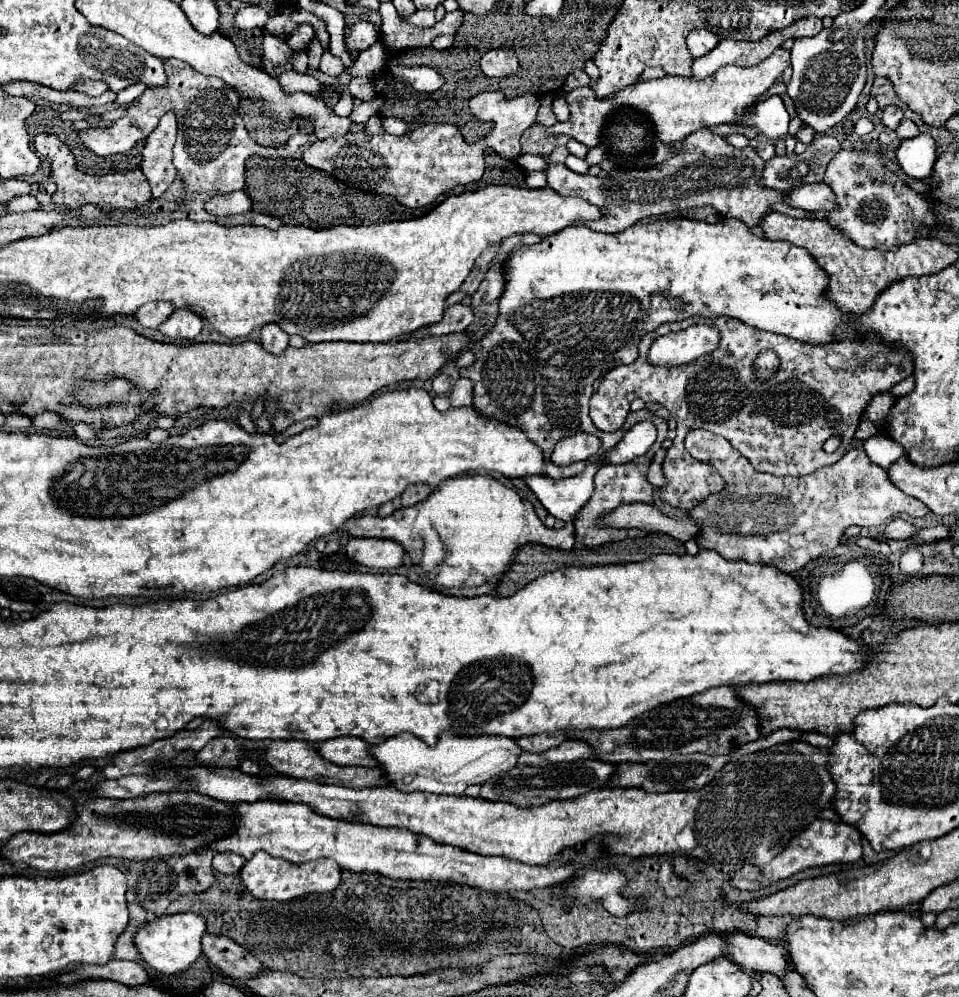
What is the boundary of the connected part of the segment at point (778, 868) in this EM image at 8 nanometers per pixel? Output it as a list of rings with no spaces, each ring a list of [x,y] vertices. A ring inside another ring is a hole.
[[[816,819],[811,823],[811,829],[807,833],[799,833],[795,841],[783,853],[775,855],[767,865],[745,865],[741,867],[733,877],[731,885],[737,889],[747,891],[759,891],[763,887],[769,887],[781,879],[791,877],[793,873],[799,873],[803,869],[811,867],[825,867],[825,865],[841,865],[841,863],[855,863],[861,859],[861,835],[855,827],[847,823],[833,823],[827,819]]]

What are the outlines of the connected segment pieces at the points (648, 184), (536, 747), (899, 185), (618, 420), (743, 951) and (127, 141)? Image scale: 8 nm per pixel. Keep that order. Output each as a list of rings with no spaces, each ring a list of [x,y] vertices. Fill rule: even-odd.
[[[699,131],[685,141],[671,143],[669,147],[677,149],[677,153],[661,165],[649,169],[629,169],[627,173],[615,177],[579,175],[567,169],[563,163],[551,163],[549,157],[545,157],[547,167],[543,173],[547,177],[547,185],[559,195],[577,195],[595,207],[607,207],[609,215],[603,215],[603,219],[589,225],[591,229],[601,233],[619,233],[645,217],[657,217],[663,213],[705,205],[711,205],[723,217],[737,217],[743,219],[747,227],[755,227],[761,225],[771,205],[787,199],[785,193],[761,185],[765,161],[751,145],[737,149],[729,145],[721,135]]]
[[[541,733],[539,737],[531,737],[531,739],[535,739],[535,741],[529,741],[527,737],[523,737],[523,739],[519,739],[517,743],[519,743],[519,747],[523,749],[523,751],[531,751],[531,753],[543,753],[543,751],[547,751],[547,749],[551,749],[551,747],[559,747],[563,741],[567,741],[569,737],[565,735],[565,733],[555,733],[555,735],[545,735],[545,733]]]
[[[841,151],[839,157],[835,157],[835,161],[827,167],[825,183],[835,191],[839,203],[839,207],[831,213],[807,213],[791,205],[775,205],[775,211],[791,217],[813,215],[815,219],[829,219],[833,227],[839,227],[847,233],[847,237],[851,237],[851,241],[865,249],[897,249],[907,241],[927,237],[935,227],[935,221],[931,221],[931,209],[927,209],[923,195],[915,193],[897,175],[889,173],[873,155]]]
[[[689,317],[683,321],[675,321],[675,323],[665,323],[661,327],[657,327],[653,333],[647,333],[641,341],[639,341],[639,357],[629,363],[629,365],[619,365],[613,367],[611,371],[607,371],[601,379],[599,389],[593,393],[591,397],[591,419],[595,423],[597,429],[607,431],[607,429],[621,429],[623,425],[623,409],[629,409],[629,403],[639,397],[645,403],[659,403],[663,405],[669,415],[677,421],[677,429],[675,429],[675,439],[673,445],[667,449],[667,457],[663,461],[663,475],[667,479],[667,483],[659,489],[661,491],[661,501],[675,507],[675,509],[693,509],[699,501],[703,501],[705,497],[719,493],[725,483],[719,477],[719,473],[707,465],[701,463],[697,459],[693,459],[685,449],[683,449],[683,439],[691,429],[707,429],[713,431],[715,435],[723,435],[727,441],[731,441],[731,445],[743,455],[749,457],[751,465],[757,471],[763,473],[771,473],[777,477],[801,477],[801,475],[809,475],[815,469],[823,467],[823,465],[831,465],[835,461],[841,459],[841,455],[845,455],[851,449],[853,437],[855,437],[855,429],[859,425],[859,419],[869,403],[869,399],[875,393],[883,393],[889,391],[891,385],[895,385],[897,381],[903,381],[905,377],[911,375],[911,357],[907,355],[907,351],[897,351],[897,349],[889,349],[885,345],[879,343],[877,337],[859,337],[859,333],[851,335],[851,339],[843,339],[835,345],[827,345],[827,347],[813,347],[801,341],[795,341],[791,337],[779,335],[779,333],[769,333],[769,331],[761,331],[755,327],[745,325],[739,319],[733,317]],[[683,325],[711,325],[717,327],[721,331],[721,345],[713,351],[707,353],[703,357],[699,357],[693,363],[681,365],[681,367],[653,367],[645,361],[649,345],[661,337],[667,335],[671,331],[681,331]],[[763,349],[771,349],[779,355],[781,363],[779,369],[765,381],[757,379],[757,371],[755,371],[755,359],[759,357],[759,353]],[[825,411],[839,411],[841,419],[839,425],[829,425],[829,421],[825,419]],[[831,435],[845,435],[845,445],[839,447],[837,453],[827,455],[823,451],[823,443],[831,437]]]
[[[743,933],[729,935],[727,943],[733,961],[747,973],[769,971],[777,977],[783,977],[789,969],[793,969],[789,953],[781,945],[773,945],[765,939],[743,935]]]
[[[167,59],[165,73],[167,83],[163,87],[147,87],[143,95],[135,99],[127,107],[125,115],[113,125],[89,127],[85,131],[79,131],[79,139],[83,141],[83,145],[97,155],[127,153],[137,141],[145,139],[157,127],[159,119],[169,109],[175,109],[179,123],[179,135],[173,147],[173,165],[177,169],[177,179],[181,179],[183,187],[189,193],[229,195],[233,191],[244,189],[247,157],[261,155],[269,159],[289,159],[295,157],[295,153],[309,143],[309,135],[297,133],[285,145],[287,149],[265,149],[247,135],[245,125],[237,113],[239,97],[227,83],[215,77],[205,77],[179,59]]]

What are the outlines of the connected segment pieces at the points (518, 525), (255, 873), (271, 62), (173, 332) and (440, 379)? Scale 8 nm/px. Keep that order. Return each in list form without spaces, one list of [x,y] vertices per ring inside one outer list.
[[[475,473],[451,477],[435,487],[421,503],[421,509],[445,541],[445,563],[461,573],[461,587],[479,587],[487,579],[509,571],[517,549],[525,543],[541,543],[557,549],[571,549],[575,545],[573,523],[565,523],[561,529],[547,529],[531,501],[521,499],[513,489],[489,475]]]
[[[259,851],[253,859],[249,859],[243,865],[243,869],[239,871],[239,879],[249,889],[249,893],[257,899],[287,901],[287,899],[295,899],[301,895],[309,895],[309,893],[333,891],[341,881],[341,869],[339,869],[339,865],[335,865],[335,861],[329,861],[329,859],[319,859],[319,861],[297,865],[297,863],[289,863],[285,859],[271,857],[265,851]]]
[[[265,27],[263,31],[263,65],[265,71],[273,77],[279,77],[281,73],[291,69],[291,61],[293,61],[293,51],[289,45],[283,45],[279,39],[275,39]]]
[[[177,309],[163,325],[159,325],[159,331],[173,337],[173,339],[195,339],[201,333],[203,319],[195,315],[189,309]]]
[[[437,375],[435,379],[433,379],[433,391],[437,393],[437,395],[445,395],[447,391],[449,391],[449,387],[451,387],[451,379],[447,377],[447,375]]]

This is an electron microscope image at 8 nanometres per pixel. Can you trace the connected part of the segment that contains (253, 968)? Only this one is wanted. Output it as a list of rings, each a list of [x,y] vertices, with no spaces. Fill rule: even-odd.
[[[205,933],[203,953],[211,959],[211,963],[215,963],[223,973],[227,973],[233,979],[249,981],[267,971],[265,965],[261,965],[261,961],[251,957],[241,945],[227,937],[215,937]]]

